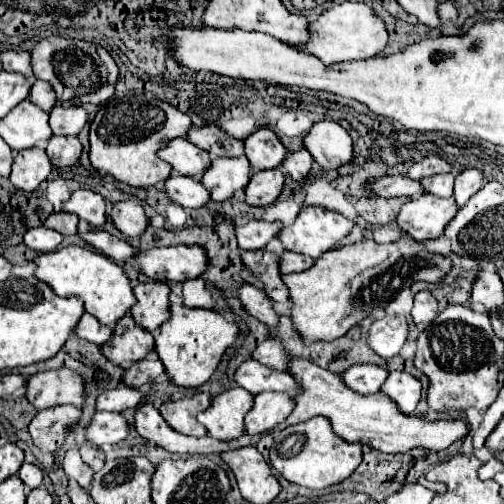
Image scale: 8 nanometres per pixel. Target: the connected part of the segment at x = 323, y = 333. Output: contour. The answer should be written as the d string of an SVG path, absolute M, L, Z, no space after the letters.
M404 236L392 244L376 244L374 240L360 240L322 254L308 270L282 276L290 290L290 318L294 330L300 334L304 346L314 342L332 342L342 338L352 326L366 316L376 316L396 298L396 292L412 282L440 282L450 270L450 260L426 252L422 242Z

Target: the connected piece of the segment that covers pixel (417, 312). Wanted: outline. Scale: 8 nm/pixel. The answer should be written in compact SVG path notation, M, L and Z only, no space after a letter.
M422 290L414 296L414 308L412 308L412 320L416 324L424 322L432 322L438 314L438 302L434 300L434 296L428 290Z

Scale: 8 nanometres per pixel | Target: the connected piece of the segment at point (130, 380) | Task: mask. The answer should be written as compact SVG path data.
M140 360L140 362L134 362L128 370L124 370L122 384L132 388L152 384L154 378L160 376L162 372L164 372L164 366L160 360Z

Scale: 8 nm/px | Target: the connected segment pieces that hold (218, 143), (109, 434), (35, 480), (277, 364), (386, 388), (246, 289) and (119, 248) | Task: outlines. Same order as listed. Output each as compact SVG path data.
M204 126L204 128L192 128L188 132L188 140L196 144L198 148L206 150L212 158L218 156L244 156L244 142L226 134L220 126Z
M96 412L86 428L86 440L102 446L116 444L128 436L128 422L118 412Z
M28 462L22 464L22 468L18 470L18 476L20 476L20 480L22 480L30 490L42 486L42 480L44 480L42 470L40 470L36 464L28 464Z
M264 340L260 342L254 352L250 354L252 360L264 364L264 366L270 366L274 370L284 370L286 368L286 360L290 360L290 356L284 352L284 348L280 346L280 342L270 342L270 340Z
M390 372L380 392L390 396L390 400L398 406L398 410L402 410L402 414L412 414L416 404L420 402L422 384L408 372Z
M242 284L236 292L236 298L242 304L242 310L256 320L260 320L266 326L276 326L278 324L278 314L272 310L270 298L256 286L252 284Z
M92 230L88 234L80 234L80 238L86 244L90 244L96 252L112 258L116 264L122 264L124 260L132 260L134 258L134 248L128 242L108 234L104 230Z

